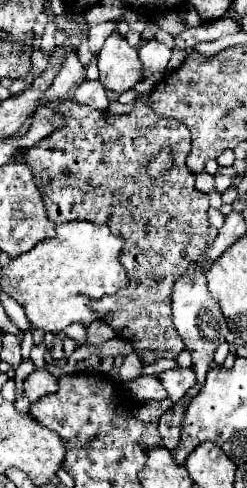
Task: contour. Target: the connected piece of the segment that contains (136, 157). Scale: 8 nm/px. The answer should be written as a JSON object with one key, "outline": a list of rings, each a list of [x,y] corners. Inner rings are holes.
{"outline":[[[140,98],[134,102],[130,114],[110,114],[108,110],[92,110],[88,106],[80,106],[72,100],[66,100],[56,106],[60,114],[64,114],[64,124],[48,134],[48,138],[40,140],[36,146],[28,148],[24,154],[24,162],[30,168],[38,190],[46,202],[48,218],[56,226],[72,220],[86,220],[94,224],[106,224],[114,234],[126,240],[120,262],[126,270],[130,286],[118,290],[112,296],[104,296],[98,302],[92,302],[94,312],[108,322],[116,332],[116,336],[128,340],[136,352],[164,352],[164,358],[176,358],[184,344],[172,326],[172,288],[192,266],[200,266],[204,262],[206,250],[214,244],[218,230],[208,222],[208,196],[194,188],[194,174],[186,168],[186,158],[191,148],[191,134],[188,128],[176,120],[160,120]],[[164,148],[170,148],[174,158],[174,166],[162,176],[150,176],[146,166],[156,154]]]}

